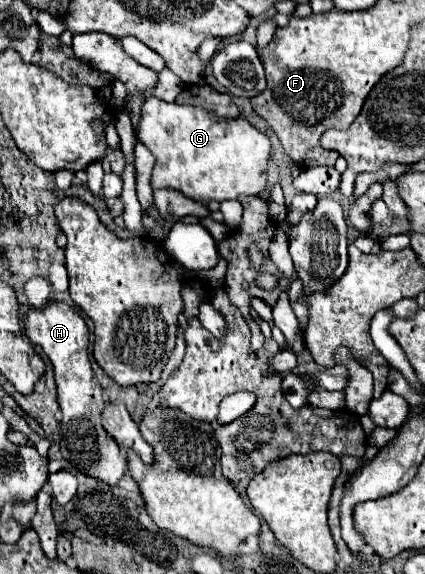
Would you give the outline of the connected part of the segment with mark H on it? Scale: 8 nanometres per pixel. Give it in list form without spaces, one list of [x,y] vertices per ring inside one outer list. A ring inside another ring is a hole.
[[[47,302],[43,308],[31,308],[25,314],[25,336],[43,348],[53,364],[57,402],[63,412],[61,420],[61,454],[79,472],[99,478],[111,486],[127,470],[127,460],[121,454],[119,444],[101,426],[101,412],[105,408],[103,390],[91,370],[89,362],[89,328],[85,320],[65,302]]]

